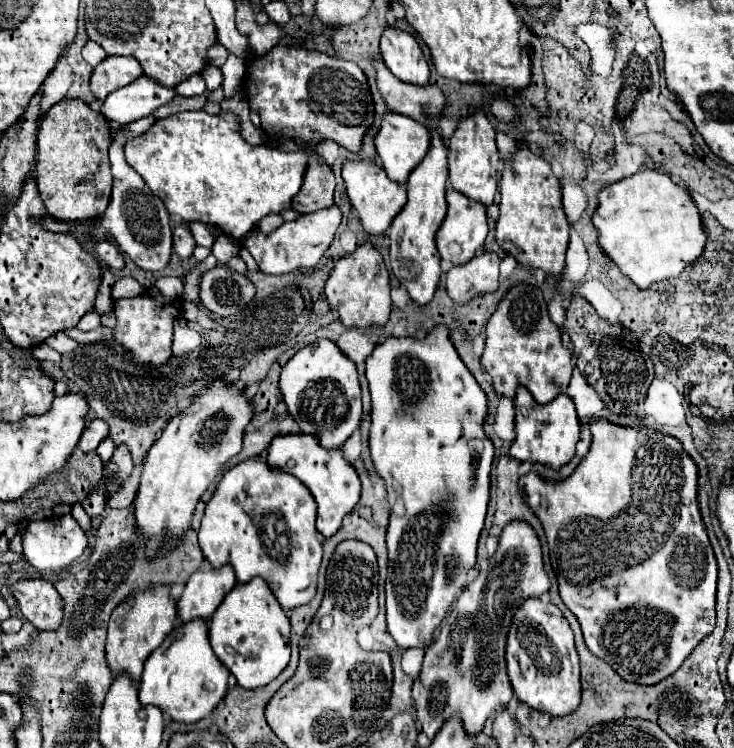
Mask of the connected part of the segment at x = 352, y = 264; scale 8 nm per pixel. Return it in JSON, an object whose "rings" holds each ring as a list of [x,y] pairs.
{"rings":[[[364,242],[352,254],[338,258],[326,282],[326,298],[330,302],[330,308],[338,310],[342,324],[348,328],[366,328],[370,324],[384,326],[392,310],[392,300],[390,278],[380,250],[370,242]]]}

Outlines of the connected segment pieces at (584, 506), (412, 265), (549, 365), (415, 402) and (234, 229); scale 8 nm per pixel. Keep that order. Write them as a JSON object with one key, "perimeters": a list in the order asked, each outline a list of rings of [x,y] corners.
{"perimeters":[[[[596,418],[590,422],[590,430],[592,430],[590,450],[568,478],[564,478],[560,482],[550,482],[550,480],[544,480],[542,476],[538,476],[536,472],[528,472],[520,478],[520,486],[526,494],[528,506],[538,514],[538,518],[546,530],[550,560],[558,574],[562,602],[578,618],[582,632],[584,632],[586,646],[590,648],[590,652],[594,656],[602,658],[604,662],[608,662],[628,682],[656,684],[656,682],[664,680],[666,676],[674,674],[682,666],[682,662],[690,656],[690,652],[714,630],[718,564],[716,564],[716,558],[714,558],[702,516],[700,516],[700,508],[698,508],[698,468],[674,436],[664,436],[662,432],[652,432],[652,428],[648,428],[648,426],[630,428],[630,426],[614,424],[604,418]]],[[[428,120],[430,130],[430,150],[424,156],[424,160],[412,170],[406,190],[408,190],[408,202],[404,208],[396,214],[388,228],[390,236],[390,262],[392,272],[396,278],[406,286],[410,298],[416,304],[428,304],[434,296],[434,290],[440,280],[440,254],[434,244],[434,236],[440,228],[440,224],[446,218],[446,180],[448,180],[448,150],[446,144],[436,130],[436,120]]],[[[520,282],[500,300],[496,312],[486,324],[482,366],[492,376],[496,392],[508,398],[516,394],[520,384],[524,384],[540,404],[548,404],[558,394],[566,392],[572,376],[572,354],[568,348],[564,348],[562,332],[550,320],[546,300],[538,288]]],[[[434,326],[428,338],[386,338],[382,344],[376,344],[372,354],[366,358],[366,380],[372,394],[372,428],[370,428],[370,454],[376,466],[378,476],[386,482],[388,502],[390,502],[390,524],[386,534],[386,546],[388,546],[388,578],[386,578],[386,620],[388,620],[388,632],[396,640],[400,648],[426,648],[432,642],[432,634],[436,626],[446,616],[448,606],[454,602],[456,594],[466,586],[466,574],[476,564],[476,544],[480,538],[480,530],[484,526],[486,518],[486,506],[488,506],[488,488],[490,488],[490,468],[494,460],[494,446],[492,440],[484,432],[484,420],[488,416],[488,398],[476,378],[470,374],[462,358],[458,356],[448,328],[446,326]]],[[[204,110],[180,112],[158,120],[148,132],[130,138],[124,144],[124,152],[126,162],[144,178],[172,216],[178,216],[182,222],[208,222],[236,240],[246,236],[260,218],[290,208],[292,198],[302,186],[308,160],[306,152],[280,152],[268,146],[250,146],[238,134],[238,120],[232,114],[222,112],[220,116],[210,116]]]]}

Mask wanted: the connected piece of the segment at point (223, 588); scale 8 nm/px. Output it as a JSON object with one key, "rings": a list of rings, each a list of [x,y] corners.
{"rings":[[[210,568],[198,570],[186,582],[184,594],[178,600],[178,616],[182,622],[192,618],[210,618],[226,592],[230,592],[236,584],[236,576],[232,576],[232,568]]]}

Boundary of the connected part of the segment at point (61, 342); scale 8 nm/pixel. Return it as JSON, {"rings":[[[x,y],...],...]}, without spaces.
{"rings":[[[56,332],[56,334],[52,334],[50,338],[46,338],[46,340],[44,340],[44,344],[48,344],[50,348],[54,348],[54,350],[56,350],[56,352],[60,352],[60,354],[79,352],[82,349],[81,344],[68,338],[64,332]]]}

